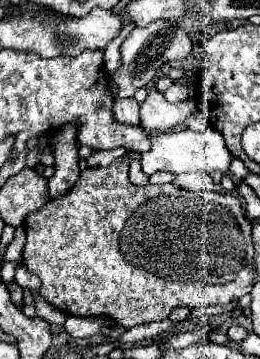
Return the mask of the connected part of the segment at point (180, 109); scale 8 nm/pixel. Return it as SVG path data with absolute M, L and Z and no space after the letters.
M150 91L146 101L140 105L140 117L142 117L142 127L148 133L162 133L168 131L172 127L176 127L178 123L182 123L186 117L190 117L192 111L198 110L195 101L188 103L168 103L164 99L162 93L158 91Z

